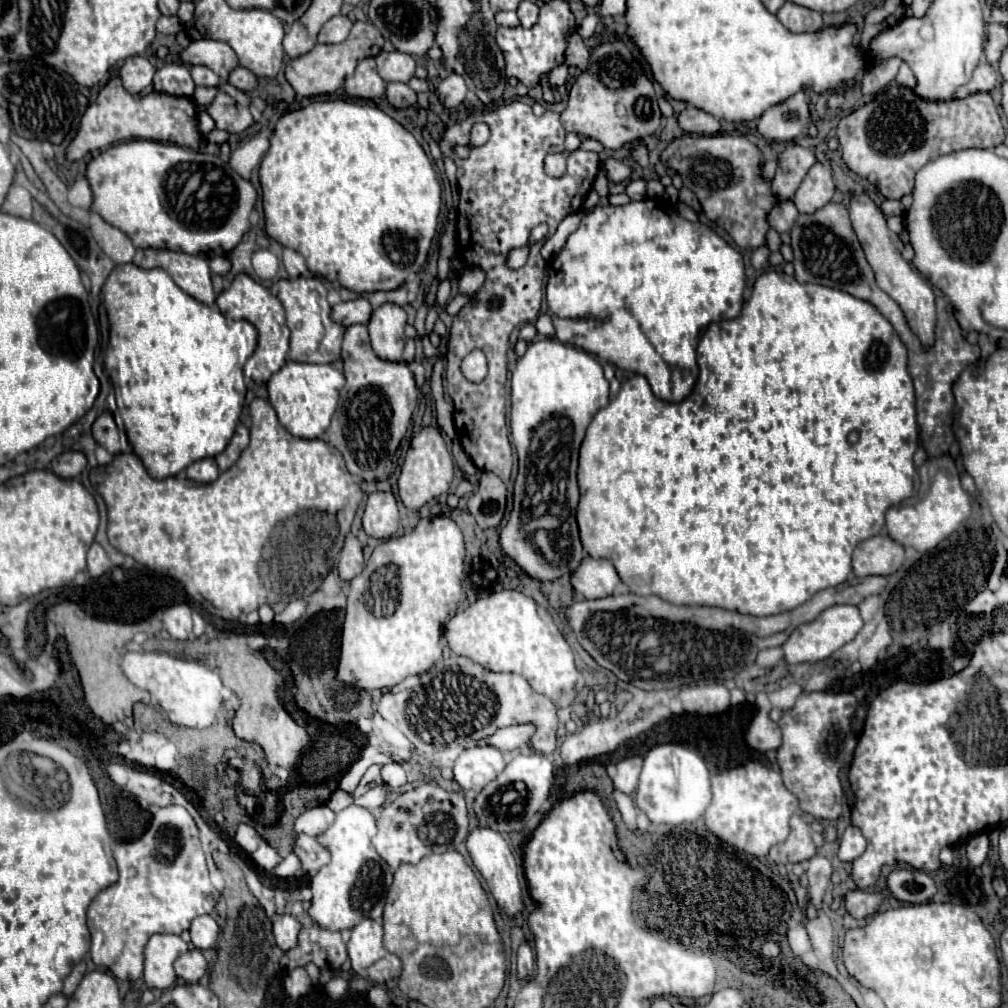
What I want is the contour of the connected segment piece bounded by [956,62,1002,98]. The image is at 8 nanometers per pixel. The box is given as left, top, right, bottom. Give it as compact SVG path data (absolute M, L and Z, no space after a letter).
M980 62L980 64L976 66L970 82L964 84L964 86L960 86L960 88L956 90L956 98L966 98L966 96L970 96L970 94L974 94L974 92L990 92L990 90L996 88L1000 82L1002 82L1000 74L998 74L988 62Z

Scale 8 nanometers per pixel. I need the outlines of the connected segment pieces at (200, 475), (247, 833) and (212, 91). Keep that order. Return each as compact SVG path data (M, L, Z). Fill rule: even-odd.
M204 458L204 460L190 464L186 468L186 476L194 482L212 482L220 476L220 470L218 470L218 464L214 458Z
M238 824L234 840L238 842L238 846L242 846L250 854L258 848L258 844L262 842L262 836L258 836L258 832L250 824Z
M196 87L193 97L196 103L207 106L218 93L218 87L205 88L204 91L203 87Z

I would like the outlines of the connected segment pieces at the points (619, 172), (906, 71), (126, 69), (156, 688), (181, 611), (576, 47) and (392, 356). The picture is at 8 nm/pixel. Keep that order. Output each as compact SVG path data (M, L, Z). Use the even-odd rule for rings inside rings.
M608 158L608 160L602 164L602 168L606 170L606 174L608 174L608 178L610 178L612 182L626 182L626 180L632 176L630 166L622 164L622 162L614 160L614 158Z
M902 62L900 70L898 70L898 76L896 76L896 82L898 82L900 86L906 86L906 88L914 88L914 86L916 86L916 76L914 76L914 72L910 70L908 64Z
M134 56L122 64L120 78L124 82L124 88L130 94L136 94L152 84L154 72L156 72L156 68L144 56Z
M126 652L120 662L122 672L138 688L154 694L170 722L188 728L208 728L222 706L222 680L218 672L194 660L182 660L166 652Z
M176 604L170 606L164 612L164 628L174 640L188 640L192 636L192 610L188 604Z
M572 32L568 36L568 50L566 50L566 64L578 66L582 72L588 70L588 48L584 46L584 40L578 32Z
M382 304L374 308L368 332L372 340L372 348L378 358L402 362L402 350L404 350L404 326L406 326L406 312L398 304Z

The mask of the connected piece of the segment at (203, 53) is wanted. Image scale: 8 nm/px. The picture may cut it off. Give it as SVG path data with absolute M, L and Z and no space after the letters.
M194 40L180 52L180 60L190 66L206 66L214 70L222 80L226 80L228 72L238 66L238 58L234 50L216 40Z

